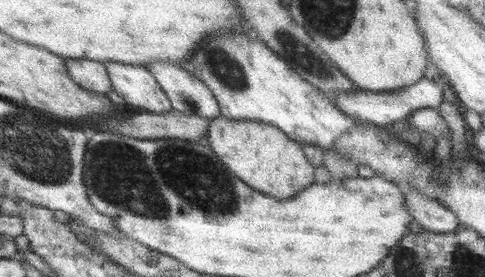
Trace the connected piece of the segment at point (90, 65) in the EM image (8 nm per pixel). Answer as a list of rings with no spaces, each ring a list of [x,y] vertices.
[[[66,58],[70,75],[89,91],[102,94],[115,92],[114,84],[105,62],[86,58]]]

